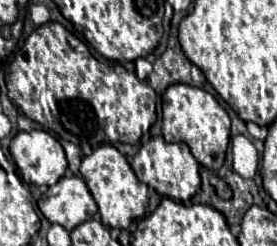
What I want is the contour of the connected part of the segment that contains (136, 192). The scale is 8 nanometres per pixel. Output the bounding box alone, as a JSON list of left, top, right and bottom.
[81,145,150,229]

